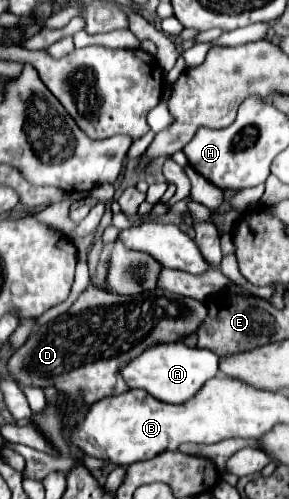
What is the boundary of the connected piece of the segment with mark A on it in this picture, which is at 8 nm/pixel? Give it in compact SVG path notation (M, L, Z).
M163 342L139 354L139 358L131 360L129 366L123 366L123 380L127 382L129 388L145 390L161 402L179 404L195 396L195 392L217 372L219 372L219 356L213 354L211 350L191 348L181 342L171 342L171 344Z

